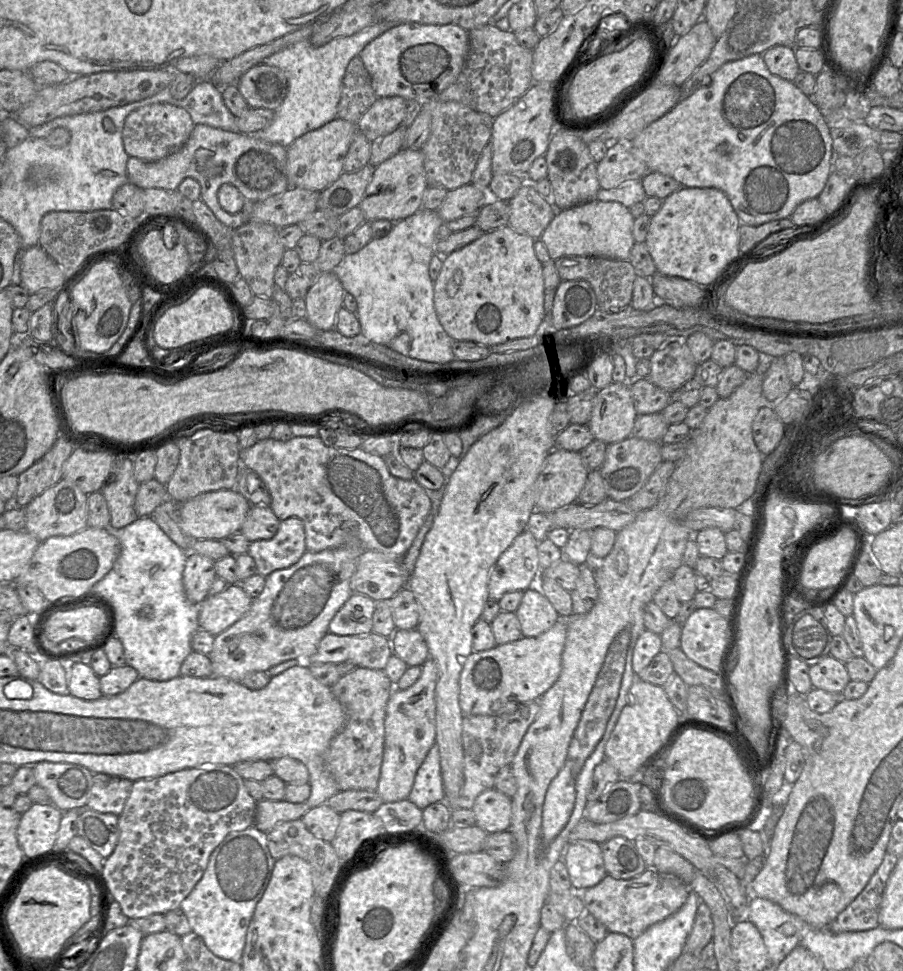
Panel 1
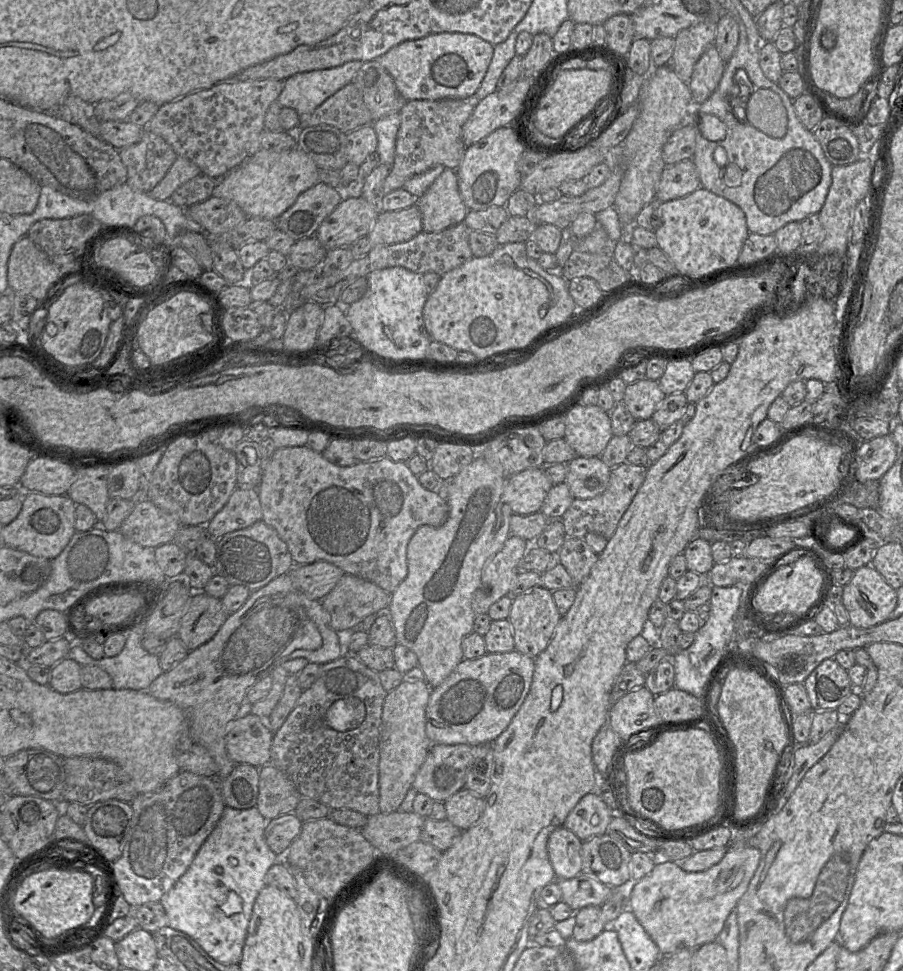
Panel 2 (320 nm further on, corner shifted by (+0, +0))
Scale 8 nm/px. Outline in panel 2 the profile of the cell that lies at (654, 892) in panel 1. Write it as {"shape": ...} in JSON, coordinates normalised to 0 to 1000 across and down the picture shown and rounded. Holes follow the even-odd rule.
{"shape":[[[642,899],[632,905],[615,905],[622,918],[622,928],[638,939],[649,933],[666,933],[680,915],[659,903]]]}

